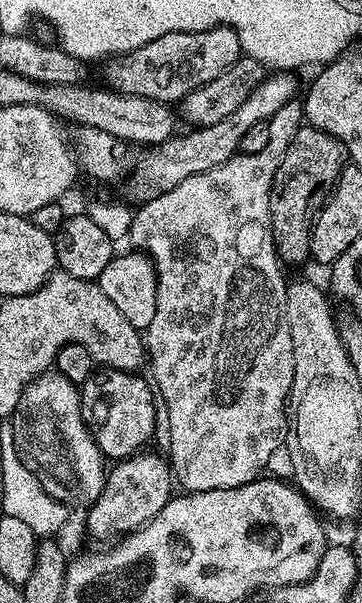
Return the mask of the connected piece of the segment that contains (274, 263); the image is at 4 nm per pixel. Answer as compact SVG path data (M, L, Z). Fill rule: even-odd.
M295 100L284 104L284 108L280 108L280 112L276 112L269 120L270 135L268 136L268 145L261 152L252 152L251 154L236 153L228 159L224 164L220 164L216 168L208 168L208 172L200 172L196 176L188 176L188 180L180 180L180 184L176 184L176 188L172 188L168 192L164 192L160 196L156 196L152 200L141 203L133 211L130 220L130 233L128 242L131 242L131 247L137 248L139 251L145 252L150 261L154 264L154 271L158 277L158 291L156 292L156 316L152 316L152 324L148 324L148 328L144 331L144 341L146 343L146 352L148 355L149 365L154 365L154 378L152 377L153 385L156 387L157 393L166 401L166 422L170 425L170 454L168 453L168 461L172 467L173 477L182 485L181 489L186 492L197 492L199 490L223 490L224 488L236 488L254 481L263 473L262 470L270 462L270 457L277 452L278 449L283 449L284 443L288 438L288 399L290 389L292 388L292 372L294 371L294 349L292 348L292 332L288 324L288 316L286 315L286 287L288 278L282 275L284 269L283 263L278 256L278 249L274 247L274 237L272 236L272 220L270 219L270 193L272 192L272 184L276 176L276 168L280 168L280 160L284 156L284 152L288 148L288 144L292 144L292 136L296 136L298 129L304 125L304 115L302 113L301 101Z

